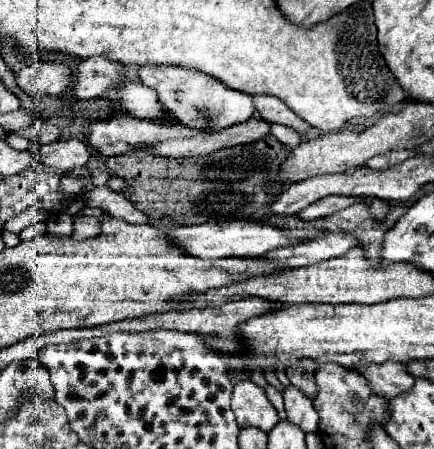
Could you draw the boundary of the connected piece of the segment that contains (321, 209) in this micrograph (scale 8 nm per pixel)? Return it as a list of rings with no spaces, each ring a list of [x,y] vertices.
[[[330,195],[330,197],[324,197],[324,199],[312,203],[312,205],[306,207],[304,211],[300,211],[298,215],[300,215],[302,219],[318,219],[318,217],[326,217],[326,215],[338,213],[340,209],[352,207],[352,205],[362,203],[362,201],[364,201],[362,197],[336,197],[336,195]]]

